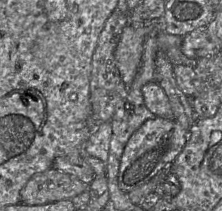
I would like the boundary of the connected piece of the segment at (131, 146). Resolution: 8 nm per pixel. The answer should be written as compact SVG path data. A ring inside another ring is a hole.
M161 117L145 121L129 138L120 160L118 184L128 194L142 187L159 172L164 172L181 153L188 139L186 131L176 120Z

